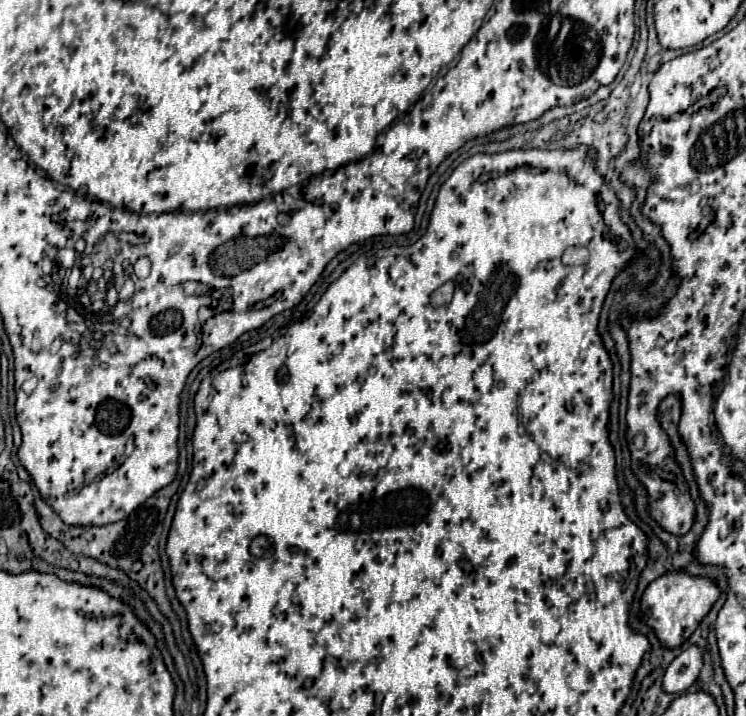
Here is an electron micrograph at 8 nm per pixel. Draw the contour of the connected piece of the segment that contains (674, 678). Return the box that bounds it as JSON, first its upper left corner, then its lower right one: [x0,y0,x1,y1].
[662,646,702,694]

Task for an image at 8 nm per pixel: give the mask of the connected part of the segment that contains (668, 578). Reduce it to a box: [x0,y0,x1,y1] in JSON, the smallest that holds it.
[640,572,720,648]

